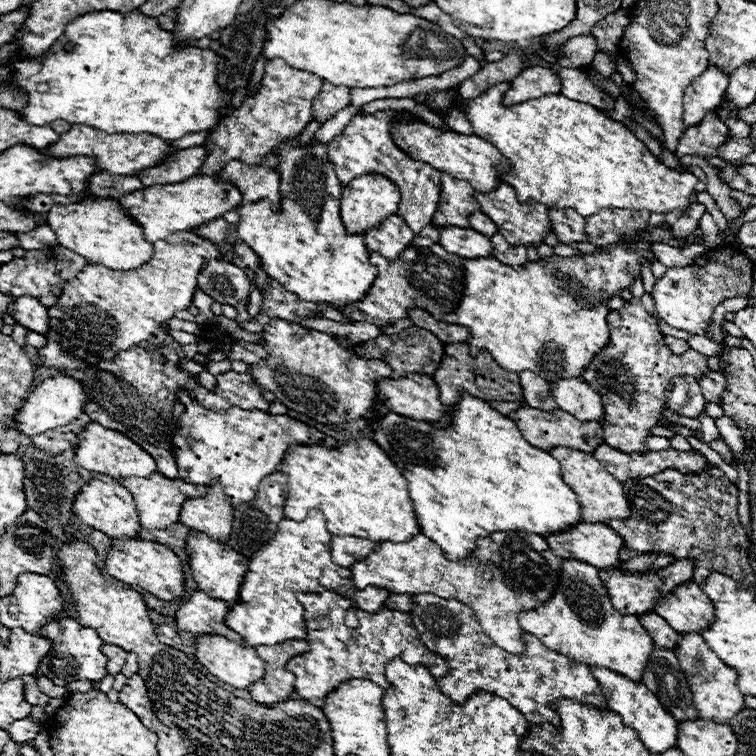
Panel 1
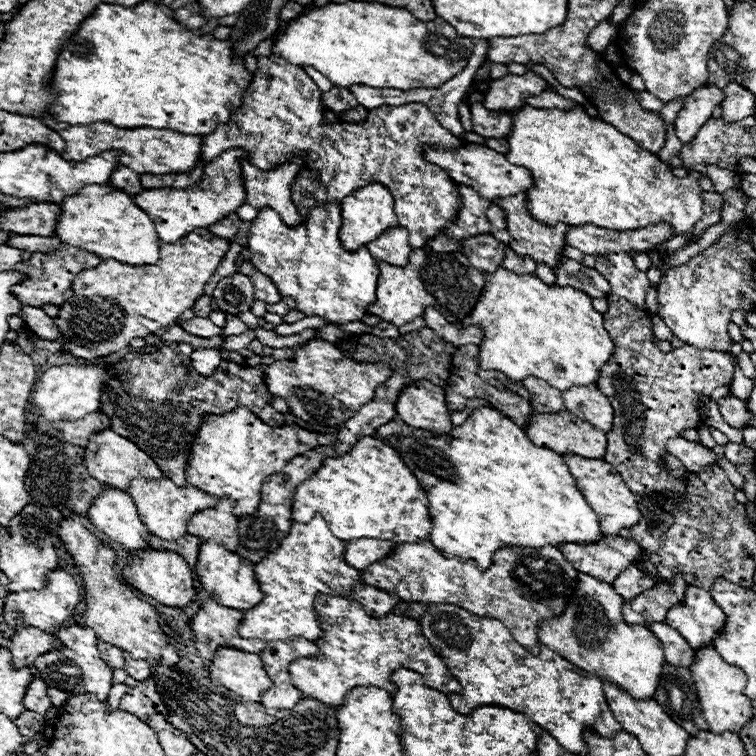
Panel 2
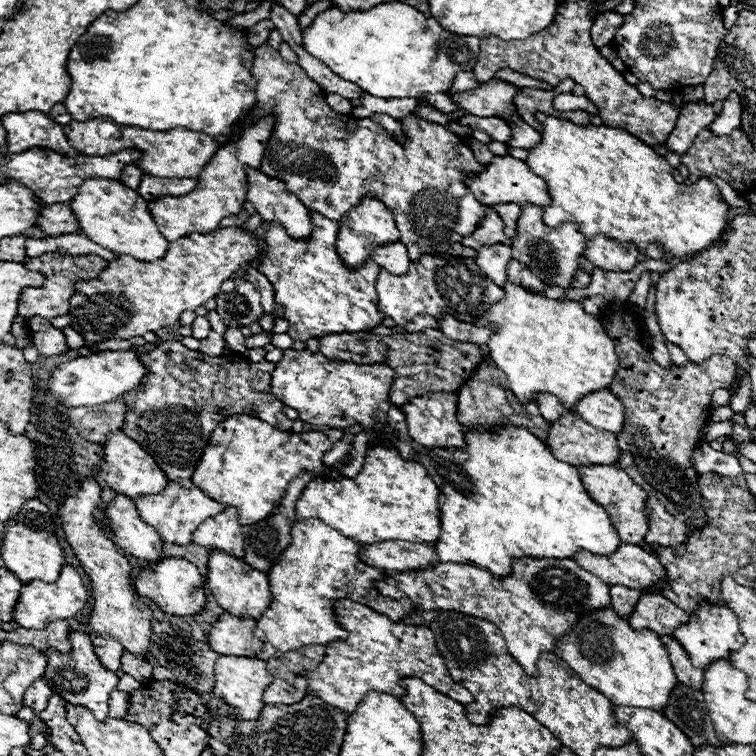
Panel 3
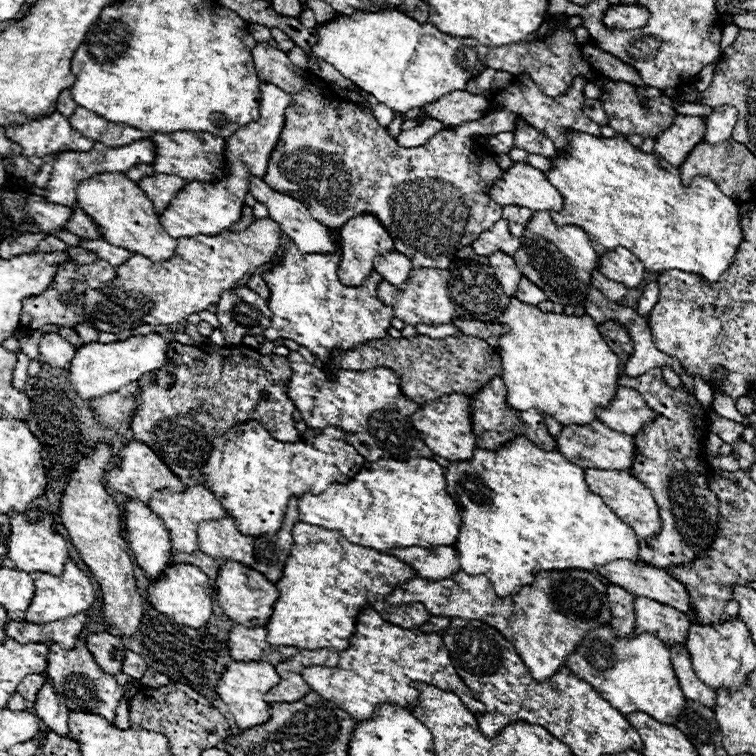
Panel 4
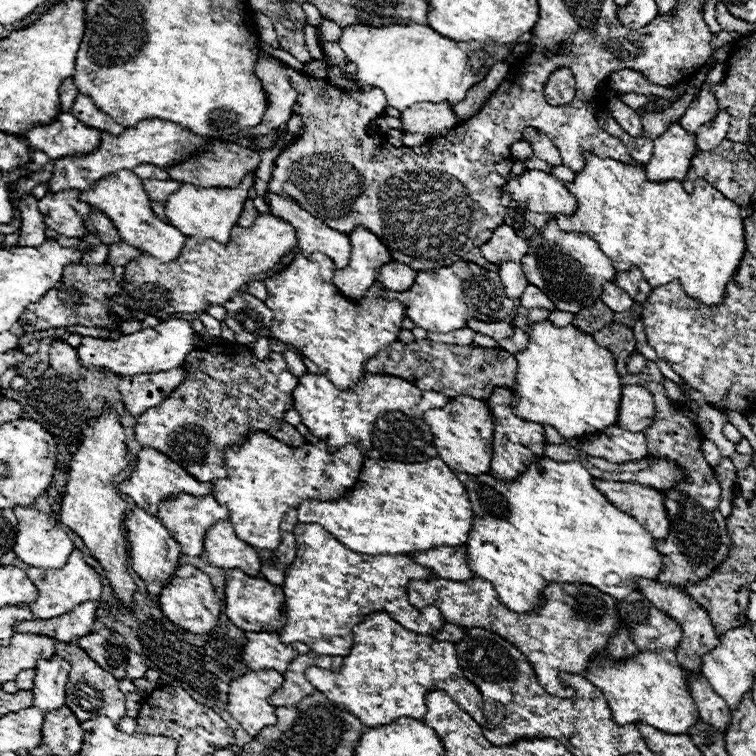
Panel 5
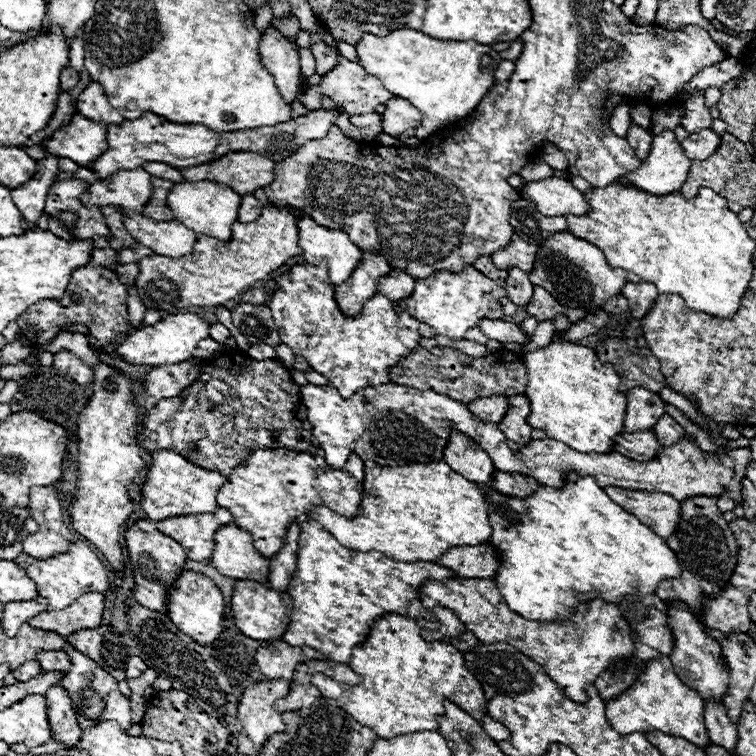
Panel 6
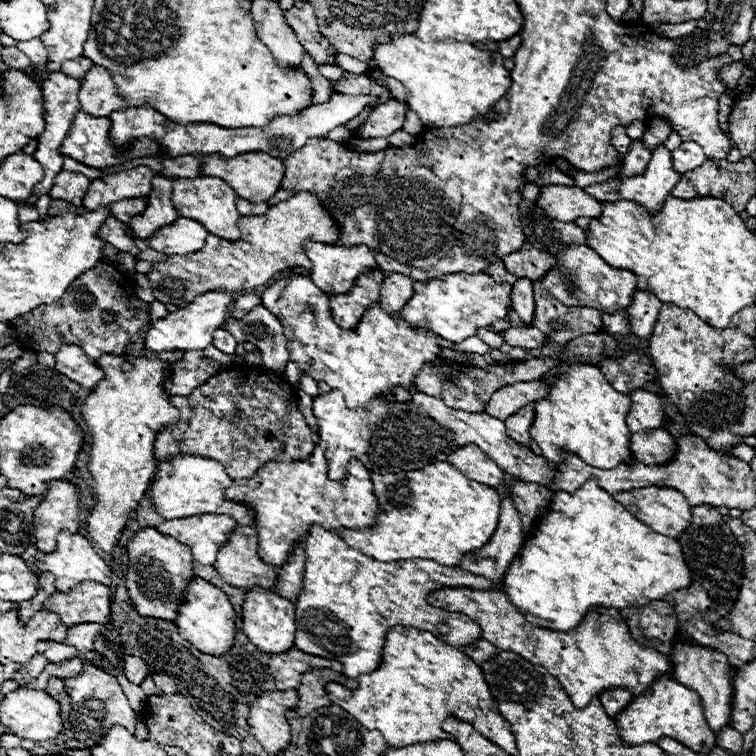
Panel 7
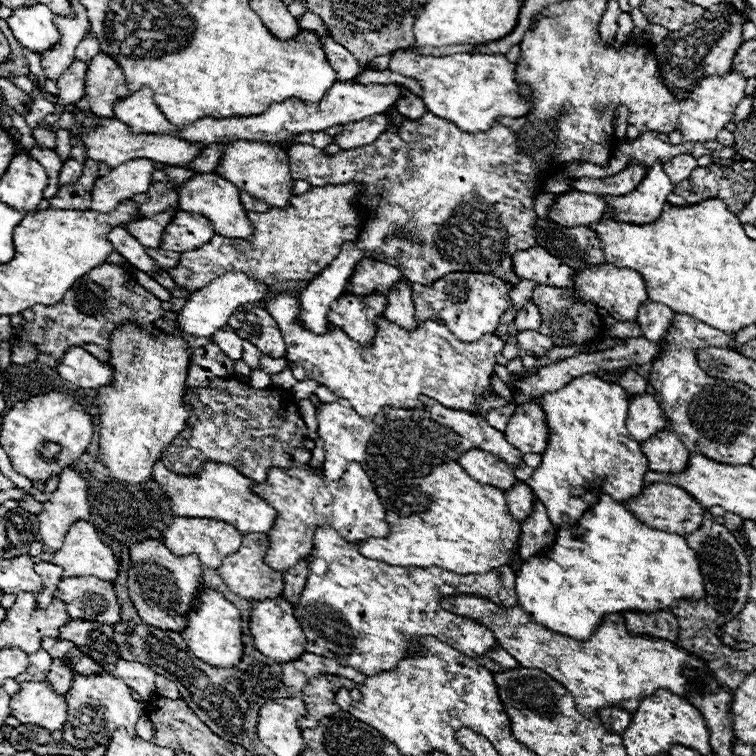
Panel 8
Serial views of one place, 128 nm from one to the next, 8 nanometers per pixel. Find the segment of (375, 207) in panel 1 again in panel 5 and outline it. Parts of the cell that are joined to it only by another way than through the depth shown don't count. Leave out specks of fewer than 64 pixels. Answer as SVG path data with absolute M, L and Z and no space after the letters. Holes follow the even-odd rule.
M356 228L348 238L352 242L350 264L334 272L334 284L348 300L362 300L376 282L376 272L392 258L388 248L366 228Z

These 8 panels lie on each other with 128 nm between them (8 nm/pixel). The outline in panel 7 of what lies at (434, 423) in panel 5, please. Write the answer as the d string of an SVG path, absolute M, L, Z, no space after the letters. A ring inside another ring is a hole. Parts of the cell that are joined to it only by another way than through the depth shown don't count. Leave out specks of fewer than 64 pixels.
M544 378L526 382L526 384L518 382L512 386L504 386L496 394L492 394L492 398L486 406L486 414L504 422L508 416L516 414L526 404L536 402L546 396L548 396L548 382ZM468 444L460 448L460 452L452 452L452 456L448 456L448 462L464 472L464 476L492 488L502 486L506 480L506 472L500 470L498 464L490 460L480 448L476 448L476 444Z

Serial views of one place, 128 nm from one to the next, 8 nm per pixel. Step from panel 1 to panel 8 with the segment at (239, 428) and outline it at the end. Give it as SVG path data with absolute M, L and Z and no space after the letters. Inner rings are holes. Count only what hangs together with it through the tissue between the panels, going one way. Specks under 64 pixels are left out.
M350 464L344 476L332 482L332 488L326 488L322 472L310 474L310 466L292 470L270 468L268 480L264 484L256 484L254 492L278 510L276 524L272 526L272 532L268 532L270 548L264 558L272 570L286 572L300 560L306 560L314 548L314 532L324 524L336 528L348 542L382 538L390 532L386 510L360 464Z

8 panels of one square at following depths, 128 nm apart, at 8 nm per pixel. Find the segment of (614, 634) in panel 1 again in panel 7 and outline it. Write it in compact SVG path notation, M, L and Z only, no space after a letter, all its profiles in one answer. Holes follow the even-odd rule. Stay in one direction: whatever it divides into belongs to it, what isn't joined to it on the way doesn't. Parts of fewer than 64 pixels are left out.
M662 676L660 680L652 682L652 686L644 696L634 698L632 704L628 704L628 708L616 718L616 724L620 740L628 746L640 746L648 742L656 744L664 736L680 740L680 744L700 754L708 754L716 746L716 736L706 724L698 694L694 690L684 688L682 684L678 684L668 676Z

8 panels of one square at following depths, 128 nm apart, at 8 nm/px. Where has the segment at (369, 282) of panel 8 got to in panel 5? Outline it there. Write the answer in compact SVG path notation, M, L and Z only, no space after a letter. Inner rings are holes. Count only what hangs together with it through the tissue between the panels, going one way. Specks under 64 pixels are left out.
M268 194L268 204L270 204L270 214L294 226L298 248L306 258L310 258L314 252L322 252L336 264L336 270L348 266L350 238L346 234L334 232L324 222L308 214L304 208L298 208L294 200Z

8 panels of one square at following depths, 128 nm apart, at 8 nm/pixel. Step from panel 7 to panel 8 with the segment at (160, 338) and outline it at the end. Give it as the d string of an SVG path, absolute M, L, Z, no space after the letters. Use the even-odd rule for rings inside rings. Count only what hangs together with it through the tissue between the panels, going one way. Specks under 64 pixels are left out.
M228 272L216 280L212 280L212 284L200 288L198 292L194 292L186 306L182 308L180 316L178 316L178 330L186 332L186 334L194 334L194 336L212 336L216 330L220 330L222 326L226 326L228 318L234 316L240 308L260 302L268 296L270 286L256 282L254 278L242 274L242 272Z

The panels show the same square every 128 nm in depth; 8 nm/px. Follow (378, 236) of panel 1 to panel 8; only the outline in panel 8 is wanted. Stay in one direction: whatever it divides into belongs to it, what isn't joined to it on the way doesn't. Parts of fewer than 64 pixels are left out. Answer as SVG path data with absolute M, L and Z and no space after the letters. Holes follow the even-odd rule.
M396 284L392 292L386 296L386 312L384 318L388 318L392 324L398 324L400 328L414 330L418 324L414 320L414 304L412 304L412 290L408 284Z

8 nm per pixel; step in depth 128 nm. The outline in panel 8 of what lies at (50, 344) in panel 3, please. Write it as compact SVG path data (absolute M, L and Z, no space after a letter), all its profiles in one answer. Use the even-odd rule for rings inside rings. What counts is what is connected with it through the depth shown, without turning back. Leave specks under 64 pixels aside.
M70 348L58 364L58 374L80 388L102 388L112 384L112 368L82 348Z

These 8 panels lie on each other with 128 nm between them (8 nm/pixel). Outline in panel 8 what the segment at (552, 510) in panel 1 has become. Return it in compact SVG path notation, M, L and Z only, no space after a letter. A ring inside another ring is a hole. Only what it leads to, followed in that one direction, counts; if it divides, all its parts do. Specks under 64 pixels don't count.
M600 494L600 500L580 518L580 522L574 528L564 524L564 528L558 530L556 544L552 546L552 552L548 552L548 556L540 556L540 560L530 560L528 564L522 564L520 572L516 572L516 596L518 596L518 606L524 612L528 612L528 616L532 616L532 620L536 620L536 624L584 642L596 632L602 618L608 616L608 614L614 614L614 612L648 612L650 614L650 612L668 610L668 608L672 608L674 602L680 602L680 600L702 600L706 596L706 588L704 588L704 576L700 572L698 554L688 546L684 536L662 532L662 530L652 530L652 528L644 526L640 520L636 520L634 514L626 510L626 506L614 502L608 494Z

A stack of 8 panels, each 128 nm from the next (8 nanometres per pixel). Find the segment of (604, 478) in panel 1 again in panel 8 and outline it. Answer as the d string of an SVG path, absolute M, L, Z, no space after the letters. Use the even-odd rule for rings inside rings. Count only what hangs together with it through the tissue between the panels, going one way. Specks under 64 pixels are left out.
M654 482L648 484L642 494L638 498L632 498L626 508L646 526L656 528L656 530L664 530L664 532L676 532L676 534L692 534L694 530L698 530L702 526L704 520L704 508L700 506L700 502L696 502L684 488L674 486L674 484L666 484L666 482Z

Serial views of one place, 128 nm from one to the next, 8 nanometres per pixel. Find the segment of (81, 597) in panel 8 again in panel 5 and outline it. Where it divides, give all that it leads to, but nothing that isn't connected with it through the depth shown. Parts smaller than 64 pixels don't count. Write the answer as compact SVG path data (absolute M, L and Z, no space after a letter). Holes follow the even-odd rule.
M88 600L74 610L66 612L64 616L56 616L52 620L22 620L14 624L16 632L32 632L32 634L42 634L50 636L58 642L72 642L78 636L86 636L92 632L94 620L96 620L96 600Z

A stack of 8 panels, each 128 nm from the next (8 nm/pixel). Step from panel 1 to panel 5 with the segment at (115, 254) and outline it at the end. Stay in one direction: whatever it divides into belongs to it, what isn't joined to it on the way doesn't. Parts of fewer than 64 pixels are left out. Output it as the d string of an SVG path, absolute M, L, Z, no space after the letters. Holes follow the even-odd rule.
M122 169L112 172L112 176L106 176L104 180L98 180L92 188L88 188L80 194L80 200L102 210L114 222L114 226L118 228L124 242L140 248L142 252L146 252L150 256L156 256L158 260L172 262L184 250L186 236L176 226L170 226L170 224L162 222L160 218L156 218L156 214L150 208L146 190L142 186L142 178L138 178L132 170Z

